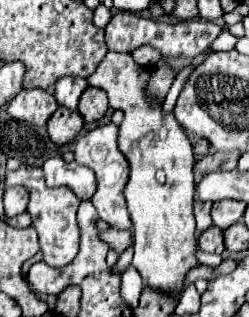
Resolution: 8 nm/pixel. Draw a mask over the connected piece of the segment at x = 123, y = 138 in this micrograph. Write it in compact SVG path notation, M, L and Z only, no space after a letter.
M107 52L103 62L97 66L97 70L87 78L89 86L103 88L109 96L109 106L121 108L125 112L125 118L119 126L119 148L129 160L131 174L129 182L125 186L125 200L133 222L133 242L135 242L135 256L133 256L133 268L141 274L145 286L165 292L169 296L177 296L183 290L185 276L191 268L199 266L199 260L195 256L197 252L197 234L195 234L195 218L193 218L193 148L185 134L185 130L177 124L175 116L161 116L161 104L145 100L143 86L149 78L149 68L139 66L131 54L119 54L119 52Z

